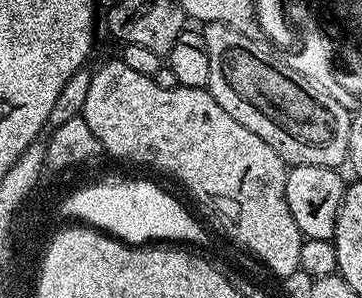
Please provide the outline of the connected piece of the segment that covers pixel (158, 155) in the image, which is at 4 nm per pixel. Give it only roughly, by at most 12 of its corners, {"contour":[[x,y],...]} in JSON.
{"contour":[[115,60],[81,117],[215,203],[276,279],[300,273],[289,167],[210,90]]}

